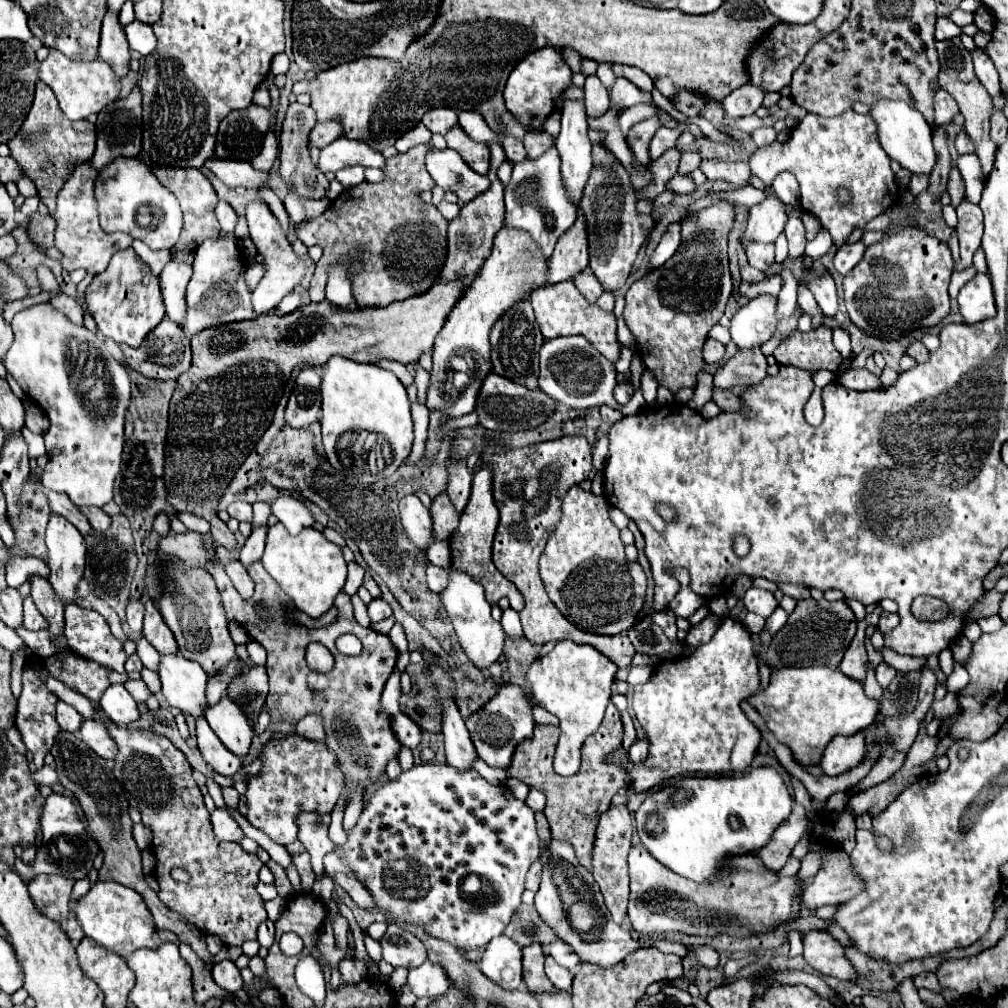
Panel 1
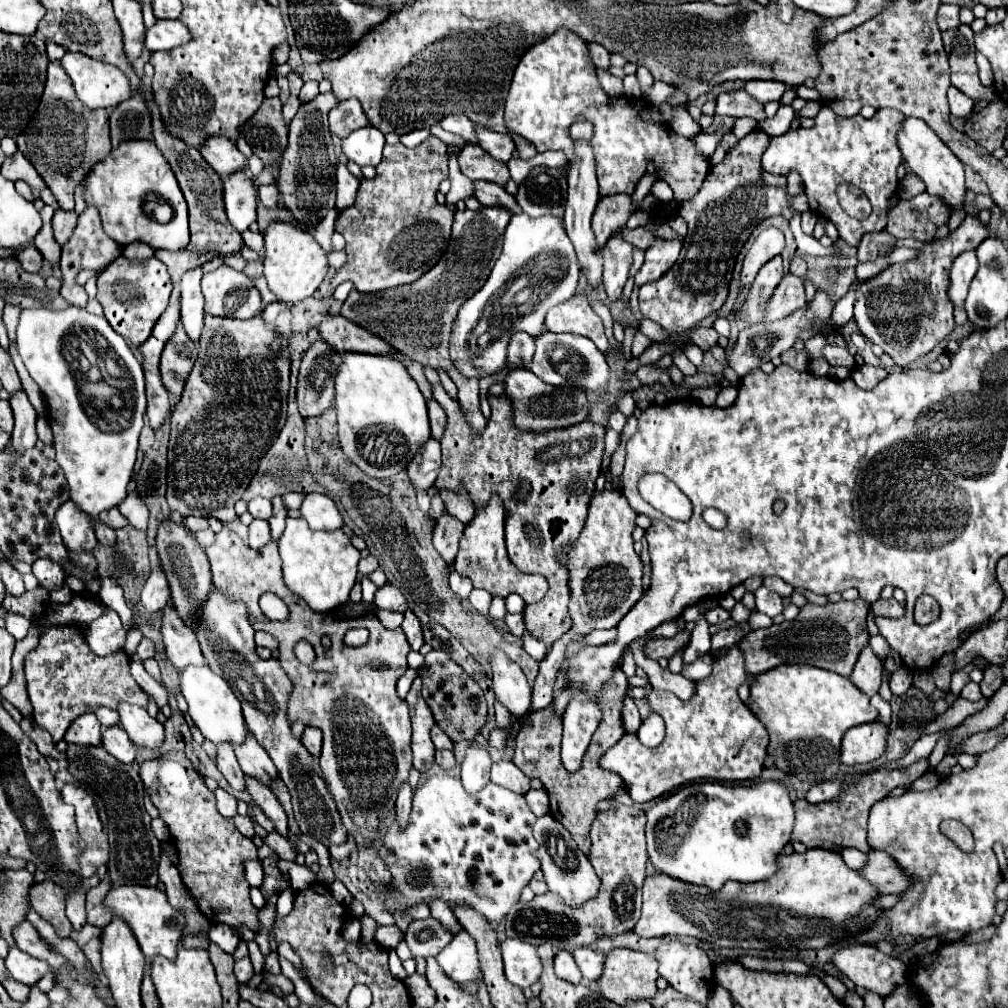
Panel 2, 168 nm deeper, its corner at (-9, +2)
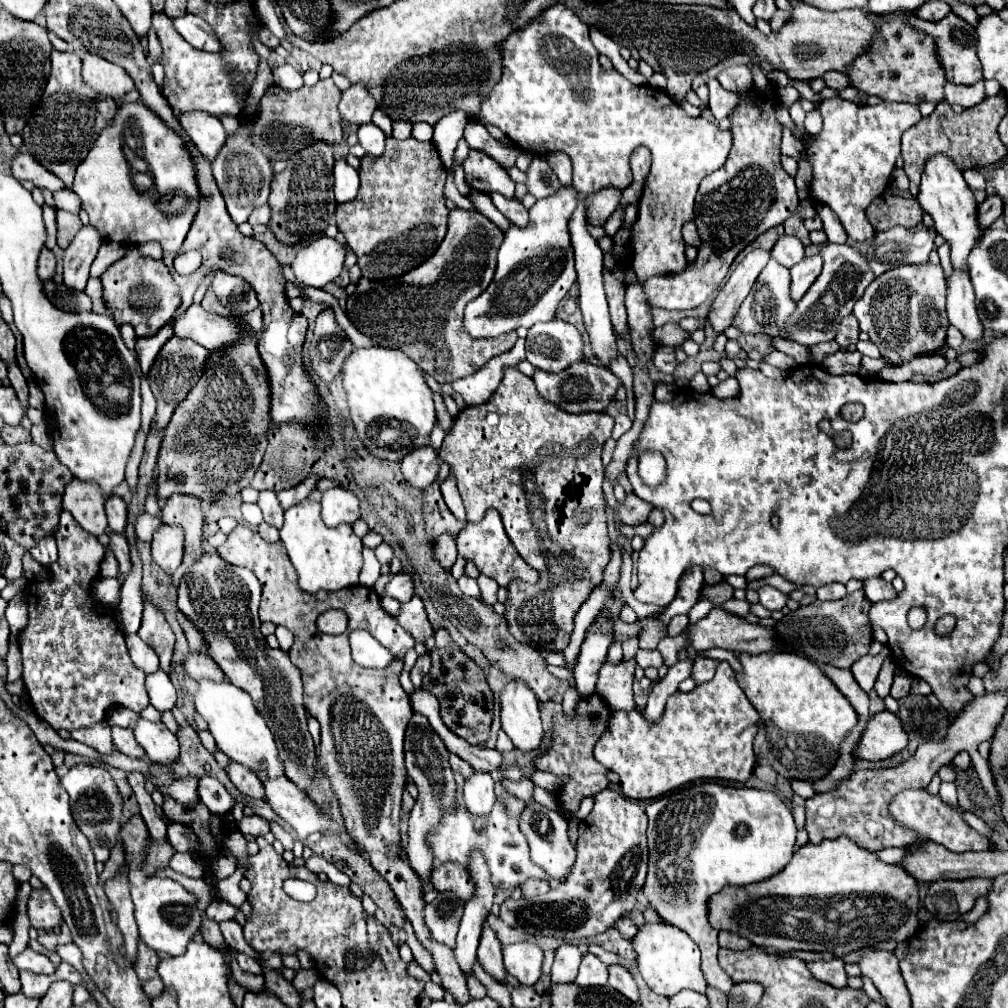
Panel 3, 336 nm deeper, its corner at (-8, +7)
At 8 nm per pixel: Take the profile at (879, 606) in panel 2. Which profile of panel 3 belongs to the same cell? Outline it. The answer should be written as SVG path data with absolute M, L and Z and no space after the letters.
M876 576L872 580L864 582L864 592L868 596L870 602L880 602L880 600L892 600L896 598L896 590L890 582L886 582L884 578Z

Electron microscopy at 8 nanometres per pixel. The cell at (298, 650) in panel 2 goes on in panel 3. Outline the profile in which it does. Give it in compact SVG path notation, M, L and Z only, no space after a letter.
M278 626L275 630L275 635L279 642L279 646L284 651L289 651L294 643L293 634L285 627Z

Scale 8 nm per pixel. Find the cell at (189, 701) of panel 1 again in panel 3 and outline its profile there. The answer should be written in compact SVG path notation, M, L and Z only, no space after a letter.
M202 680L198 684L198 692L194 698L198 714L208 722L208 730L214 736L218 748L230 756L234 762L250 768L252 772L260 770L260 764L266 764L266 772L270 778L284 776L284 762L278 758L278 746L276 740L266 726L266 720L260 716L256 706L252 704L252 698L236 688L230 682L212 682Z

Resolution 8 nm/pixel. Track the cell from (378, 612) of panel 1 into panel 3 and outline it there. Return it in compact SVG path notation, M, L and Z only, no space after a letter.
M400 572L396 574L390 584L386 586L384 594L390 594L392 598L396 598L398 602L408 602L412 596L414 596L414 582L410 578L410 574L406 572Z

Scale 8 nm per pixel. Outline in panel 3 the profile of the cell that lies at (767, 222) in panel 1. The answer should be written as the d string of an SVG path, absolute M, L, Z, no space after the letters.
M752 250L746 254L746 258L736 266L728 282L720 288L718 296L710 304L708 310L708 322L710 326L722 334L726 328L732 326L732 320L740 308L740 304L746 300L748 292L752 290L756 278L764 270L764 266L770 260L768 250Z

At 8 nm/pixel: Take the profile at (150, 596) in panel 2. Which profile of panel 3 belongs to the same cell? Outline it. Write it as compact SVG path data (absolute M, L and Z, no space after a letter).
M160 524L152 540L152 558L162 570L176 572L184 558L184 530Z

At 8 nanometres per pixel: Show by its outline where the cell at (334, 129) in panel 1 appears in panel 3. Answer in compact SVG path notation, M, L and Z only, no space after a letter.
M352 84L346 92L342 92L340 100L340 116L352 124L366 124L372 120L376 110L376 100L372 100L366 84Z

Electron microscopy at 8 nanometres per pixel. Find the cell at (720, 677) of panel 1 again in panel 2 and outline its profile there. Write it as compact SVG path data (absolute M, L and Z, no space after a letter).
M731 645L723 655L713 659L713 671L709 677L697 681L695 695L689 701L681 701L669 691L651 689L647 695L653 713L661 715L667 725L663 743L655 749L643 747L636 734L625 733L603 757L601 767L621 775L625 787L635 803L647 803L651 799L669 793L671 789L695 779L717 781L743 781L759 777L763 759L767 755L769 735L753 713L743 705L737 695L741 685L753 685L755 677L749 677L741 649Z

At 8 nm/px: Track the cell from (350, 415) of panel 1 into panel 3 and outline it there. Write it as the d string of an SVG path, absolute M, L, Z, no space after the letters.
M382 346L356 348L342 366L344 388L358 438L378 458L402 460L408 452L426 446L436 424L434 392L428 388L420 366L400 350Z

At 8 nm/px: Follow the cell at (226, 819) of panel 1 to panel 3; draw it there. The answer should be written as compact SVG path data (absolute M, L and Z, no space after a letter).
M244 816L240 822L238 822L238 830L244 834L244 836L266 836L270 832L270 824L268 820L260 818L260 816Z

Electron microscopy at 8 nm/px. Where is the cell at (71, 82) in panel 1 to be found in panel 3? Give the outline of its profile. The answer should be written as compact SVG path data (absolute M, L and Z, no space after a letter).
M94 54L84 56L82 76L84 76L84 82L90 84L96 92L112 98L122 98L134 88L132 78L124 72L124 68Z

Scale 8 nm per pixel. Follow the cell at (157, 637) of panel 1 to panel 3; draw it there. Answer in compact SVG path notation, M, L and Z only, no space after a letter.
M190 654L190 656L186 658L186 662L184 662L184 670L186 670L196 682L200 682L200 680L204 680L204 678L216 680L216 682L226 680L224 672L220 672L218 664L214 664L214 660L212 660L208 654Z

